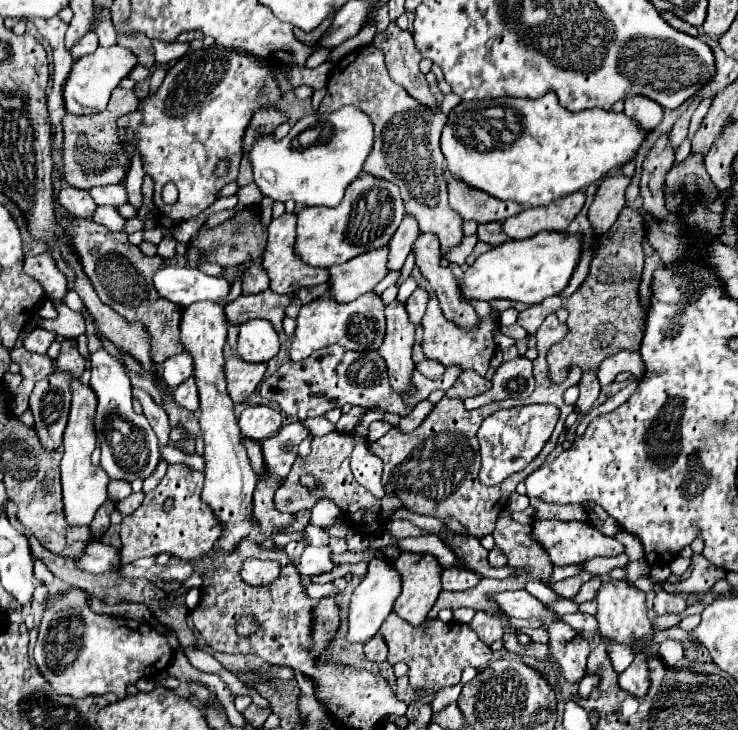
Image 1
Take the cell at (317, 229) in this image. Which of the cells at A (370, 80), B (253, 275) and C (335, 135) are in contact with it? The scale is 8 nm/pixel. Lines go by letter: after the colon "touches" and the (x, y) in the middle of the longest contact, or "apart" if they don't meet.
A: touches (393, 183)
B: apart
C: touches (334, 205)

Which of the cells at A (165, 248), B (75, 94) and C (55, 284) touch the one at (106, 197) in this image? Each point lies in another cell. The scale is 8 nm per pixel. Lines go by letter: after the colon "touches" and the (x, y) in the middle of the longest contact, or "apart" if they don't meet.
A: apart
B: apart
C: apart

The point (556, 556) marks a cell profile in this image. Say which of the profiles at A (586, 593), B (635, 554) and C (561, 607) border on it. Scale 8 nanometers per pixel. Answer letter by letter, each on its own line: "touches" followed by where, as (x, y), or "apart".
A: apart
B: touches (621, 542)
C: apart

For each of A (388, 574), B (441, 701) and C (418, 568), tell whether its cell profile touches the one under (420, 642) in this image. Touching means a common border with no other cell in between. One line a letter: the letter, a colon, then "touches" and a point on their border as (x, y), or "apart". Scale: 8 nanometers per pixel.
A: touches (383, 621)
B: touches (445, 687)
C: touches (407, 621)

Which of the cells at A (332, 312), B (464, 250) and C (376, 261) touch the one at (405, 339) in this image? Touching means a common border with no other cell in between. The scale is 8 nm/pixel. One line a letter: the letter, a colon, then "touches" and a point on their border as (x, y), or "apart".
A: touches (386, 325)
B: apart
C: apart

